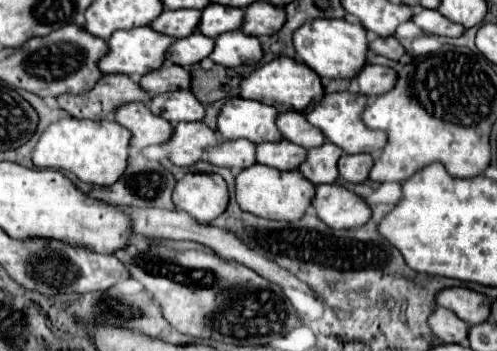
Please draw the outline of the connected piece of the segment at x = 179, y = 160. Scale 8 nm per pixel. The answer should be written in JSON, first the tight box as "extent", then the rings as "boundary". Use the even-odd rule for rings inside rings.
{"extent":[163,123,221,167],"boundary":[[[179,123],[175,125],[175,133],[169,143],[163,147],[171,153],[169,159],[179,167],[191,167],[201,161],[203,153],[209,147],[217,147],[221,137],[209,129],[205,123]]]}

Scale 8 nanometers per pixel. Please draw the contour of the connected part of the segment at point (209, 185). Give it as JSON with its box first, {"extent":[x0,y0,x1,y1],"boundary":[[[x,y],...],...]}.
{"extent":[173,173,227,223],"boundary":[[[187,173],[175,185],[173,203],[199,223],[211,223],[227,209],[227,183],[215,173]]]}

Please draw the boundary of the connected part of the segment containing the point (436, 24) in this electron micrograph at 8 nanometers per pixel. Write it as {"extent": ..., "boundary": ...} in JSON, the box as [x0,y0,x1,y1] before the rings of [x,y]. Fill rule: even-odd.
{"extent":[413,9,465,37],"boundary":[[[419,9],[413,15],[413,23],[417,23],[429,35],[461,37],[465,33],[465,27],[461,27],[461,25],[445,19],[439,11],[431,11],[431,9]]]}

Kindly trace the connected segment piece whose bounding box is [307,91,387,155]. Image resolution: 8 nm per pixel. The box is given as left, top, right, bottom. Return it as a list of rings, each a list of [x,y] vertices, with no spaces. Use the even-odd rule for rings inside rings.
[[[349,91],[329,93],[329,95],[325,95],[325,99],[315,109],[311,109],[307,113],[307,121],[311,125],[319,127],[325,133],[327,141],[335,143],[345,153],[371,153],[371,155],[377,155],[387,145],[387,135],[385,135],[385,131],[369,129],[361,121],[361,113],[363,113],[365,107],[367,107],[367,95],[349,93]]]

